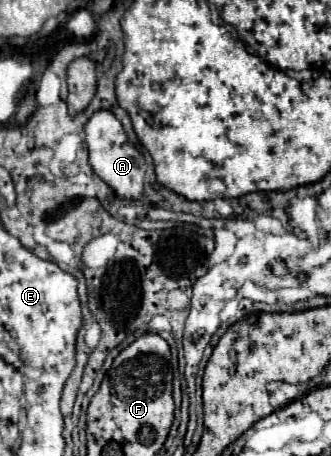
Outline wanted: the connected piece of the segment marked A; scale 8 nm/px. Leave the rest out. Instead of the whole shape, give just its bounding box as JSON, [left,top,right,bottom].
[85,109,145,199]

